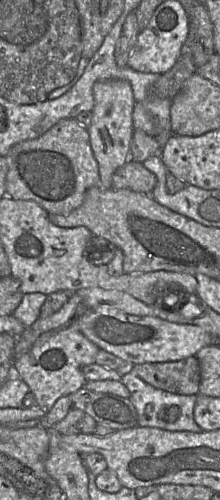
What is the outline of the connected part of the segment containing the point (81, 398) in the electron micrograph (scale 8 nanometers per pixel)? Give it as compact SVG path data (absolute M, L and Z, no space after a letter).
M85 386L69 396L72 407L85 411L97 424L108 426L115 431L138 425L138 414L129 398L112 393L94 392Z

